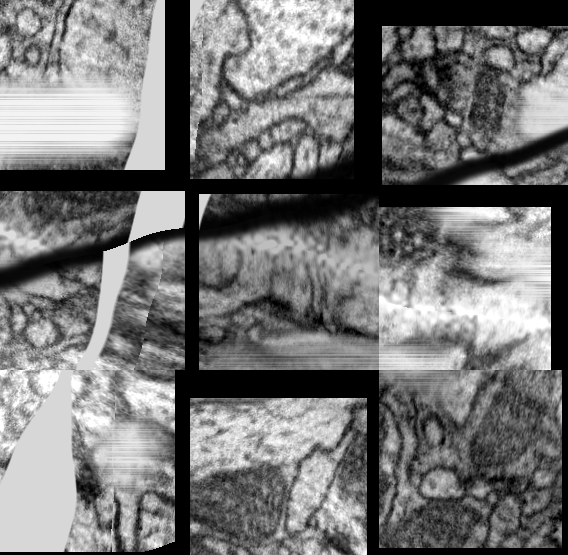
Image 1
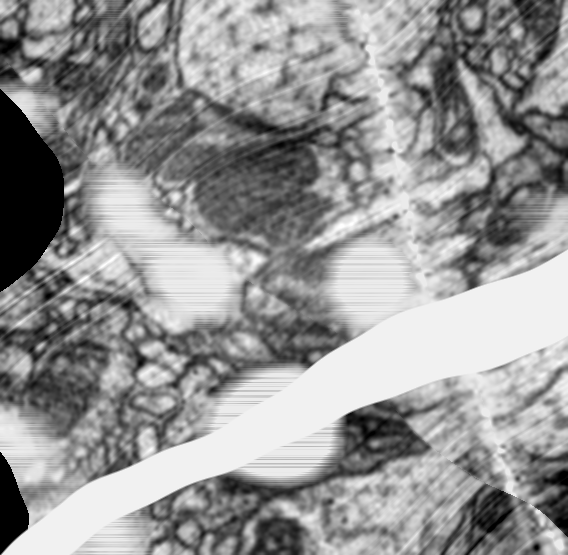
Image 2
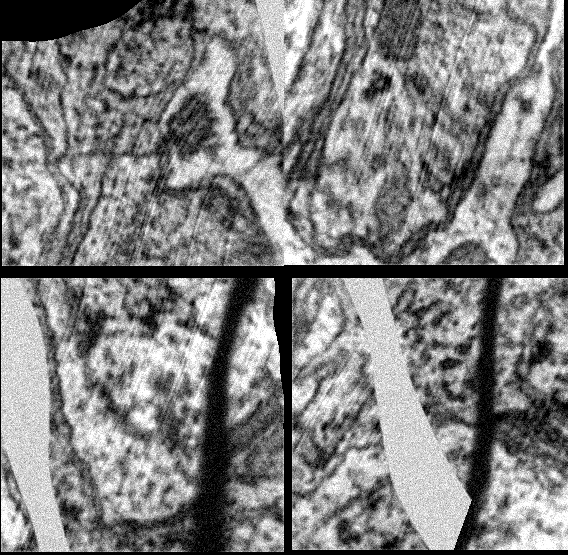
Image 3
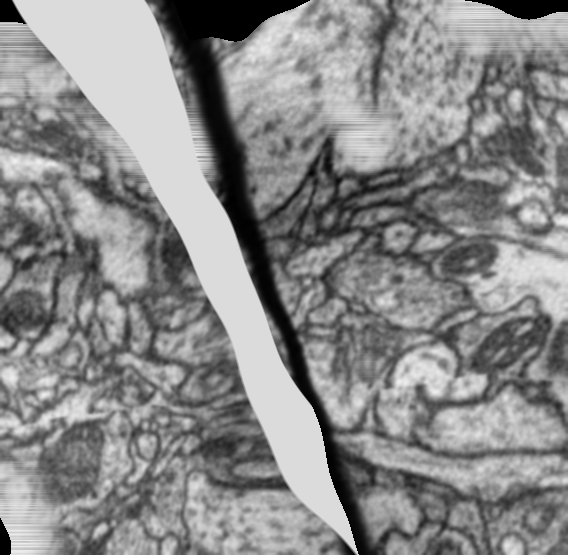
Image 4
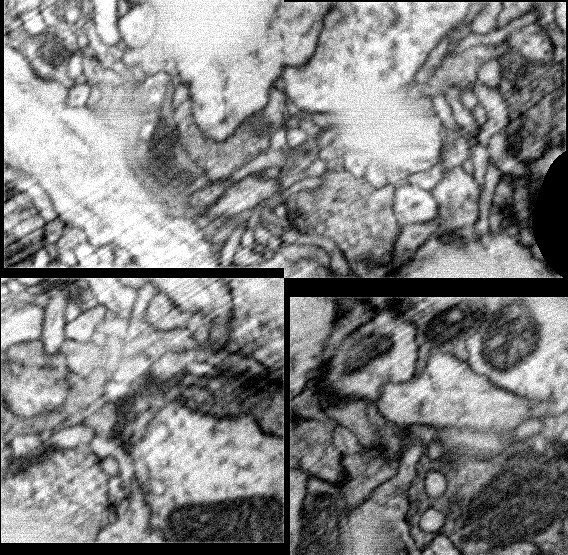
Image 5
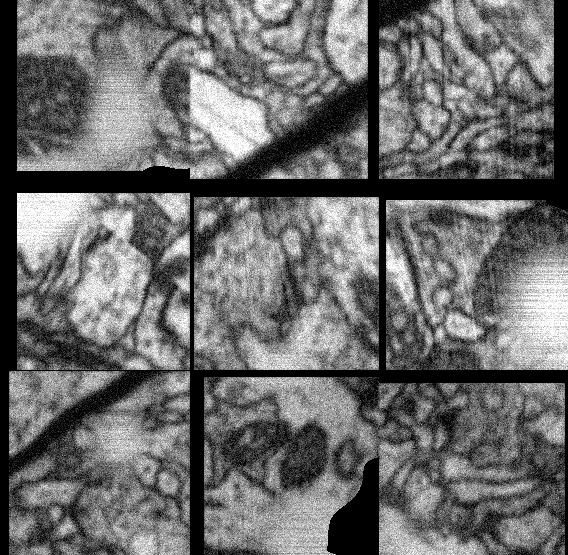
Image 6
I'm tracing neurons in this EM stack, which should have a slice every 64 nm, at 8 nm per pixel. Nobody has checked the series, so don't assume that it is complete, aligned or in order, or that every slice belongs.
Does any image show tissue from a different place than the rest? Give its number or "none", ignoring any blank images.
3

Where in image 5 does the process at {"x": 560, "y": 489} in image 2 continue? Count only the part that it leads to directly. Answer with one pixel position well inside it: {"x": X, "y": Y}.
{"x": 446, "y": 552}

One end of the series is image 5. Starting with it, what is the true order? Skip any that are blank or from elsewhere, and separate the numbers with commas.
5, 6, 4, 1, 2

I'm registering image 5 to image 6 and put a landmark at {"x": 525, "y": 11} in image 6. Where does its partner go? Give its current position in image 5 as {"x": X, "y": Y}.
{"x": 172, "y": 246}

